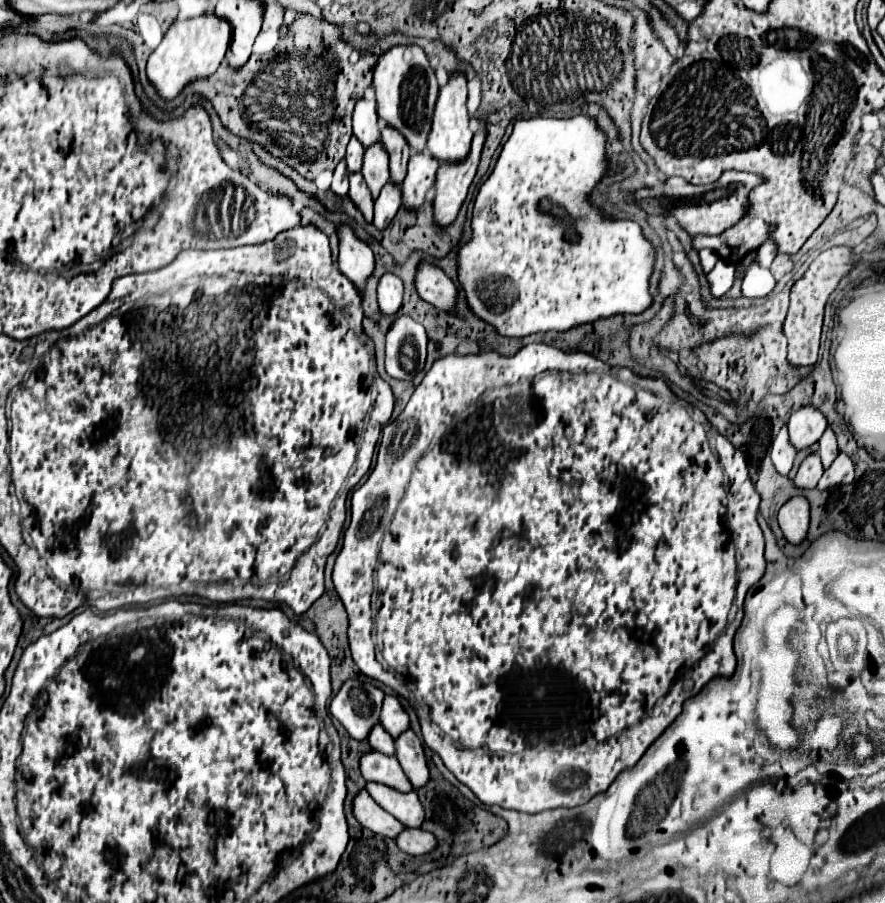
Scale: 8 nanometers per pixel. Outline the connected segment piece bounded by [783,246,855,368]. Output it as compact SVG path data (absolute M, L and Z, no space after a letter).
M834 246L822 252L809 270L797 280L797 286L791 288L791 306L783 324L783 332L789 340L789 364L797 366L815 366L819 358L819 344L821 344L821 328L823 328L823 314L829 296L835 292L839 280L847 276L855 266L853 250L845 246Z

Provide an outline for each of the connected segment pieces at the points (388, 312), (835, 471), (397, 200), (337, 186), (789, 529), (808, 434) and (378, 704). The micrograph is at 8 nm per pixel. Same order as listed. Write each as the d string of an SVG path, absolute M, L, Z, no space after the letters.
M385 274L379 282L377 296L381 314L395 318L403 306L403 282L395 274Z
M841 452L835 458L835 462L831 464L831 468L825 470L825 474L823 474L823 478L821 478L821 482L819 482L817 488L821 492L829 492L829 490L833 490L837 486L847 486L853 480L855 480L855 466L849 460L849 456Z
M387 184L375 202L373 226L379 232L383 232L391 224L391 220L395 218L399 208L401 208L401 190L395 184Z
M339 162L339 166L333 172L333 184L331 184L331 192L337 198L347 198L347 190L349 190L349 172L345 168L345 162Z
M803 496L791 498L779 510L779 526L789 544L801 544L809 532L809 502Z
M813 406L799 408L797 412L793 412L787 426L789 426L789 442L793 444L795 450L805 450L817 444L827 428L825 416Z
M349 680L341 686L339 694L333 696L329 710L351 738L357 742L367 742L371 730L381 724L383 690L379 690L369 680Z

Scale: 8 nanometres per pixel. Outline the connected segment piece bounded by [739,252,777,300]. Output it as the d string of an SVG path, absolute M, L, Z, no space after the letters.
M753 252L753 256L749 256L749 260L743 260L739 264L747 270L747 274L743 278L743 296L749 298L749 300L767 298L767 294L773 292L777 280L771 276L769 270L763 270L763 268L755 266L753 258L755 258L755 252Z

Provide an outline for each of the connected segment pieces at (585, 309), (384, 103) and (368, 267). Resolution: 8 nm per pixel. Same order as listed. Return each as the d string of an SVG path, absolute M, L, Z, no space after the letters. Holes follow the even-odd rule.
M575 116L575 118L569 118L569 120L531 118L531 120L519 120L519 122L515 122L513 134L505 142L505 146L501 150L501 156L499 156L499 160L495 164L495 170L483 182L483 186L479 188L479 194L475 198L473 220L471 220L473 238L469 242L469 246L463 246L459 250L459 256L457 256L457 262L459 262L459 282L461 282L463 290L465 290L467 304L471 306L471 310L479 318L483 318L485 322L493 324L499 334L511 336L511 338L521 338L521 336L529 336L529 334L535 334L535 332L547 332L547 330L559 330L561 332L561 330L569 330L569 328L573 328L577 324L593 322L597 318L609 318L609 316L615 316L615 314L639 314L639 312L643 312L651 304L649 276L651 276L651 270L653 270L653 248L643 238L641 226L637 222L629 222L629 220L609 222L609 220L603 218L601 212L593 210L587 204L587 194L597 184L597 180L601 178L603 170L605 170L605 134L601 134L597 130L595 122L589 116ZM542 199L548 199L553 203L550 211L559 208L563 209L565 214L542 212L539 209L539 200ZM568 225L576 227L577 240L566 241L564 239L563 235Z
M395 46L385 52L373 72L373 86L377 94L377 114L385 126L391 126L403 134L407 144L415 152L425 152L427 136L431 132L433 112L437 104L437 78L429 60L419 46Z
M345 226L339 230L339 272L347 276L359 294L365 292L365 284L375 270L375 256L367 244L357 240Z

